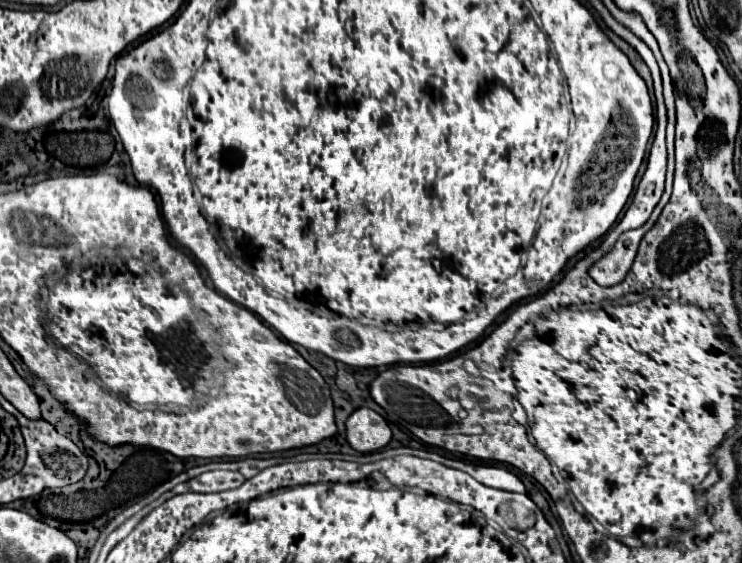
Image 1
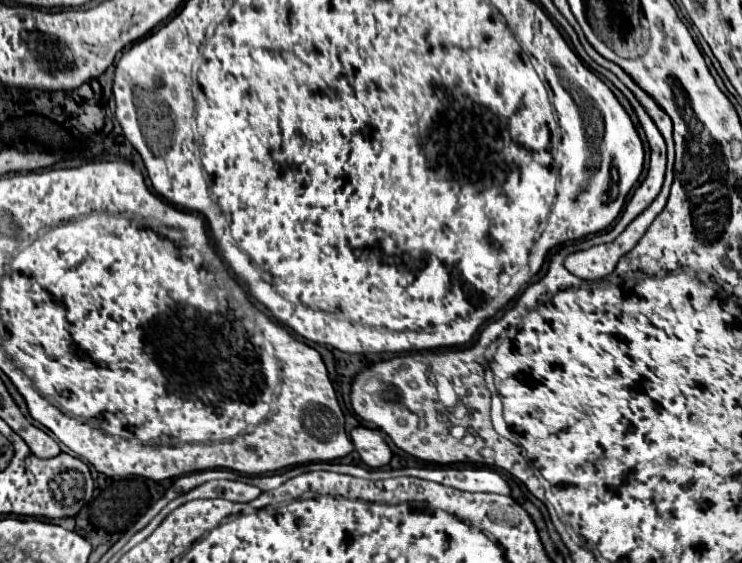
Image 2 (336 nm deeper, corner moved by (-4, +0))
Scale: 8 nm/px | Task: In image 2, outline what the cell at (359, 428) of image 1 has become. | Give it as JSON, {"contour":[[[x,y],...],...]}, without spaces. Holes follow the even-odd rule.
{"contour":[[[360,424],[350,432],[350,439],[354,442],[362,462],[368,464],[370,468],[382,468],[390,462],[392,450],[390,450],[382,430]]]}

